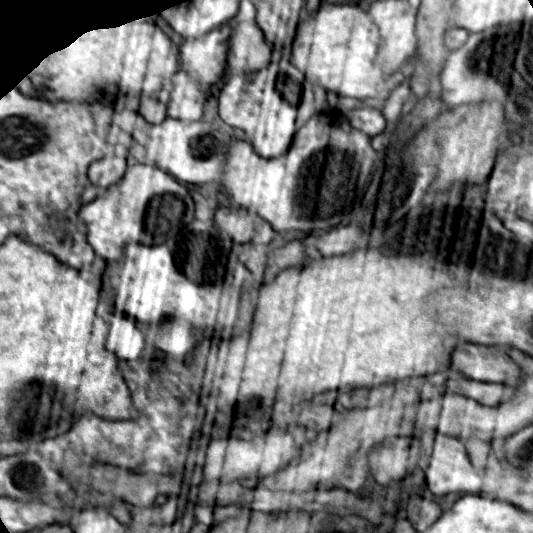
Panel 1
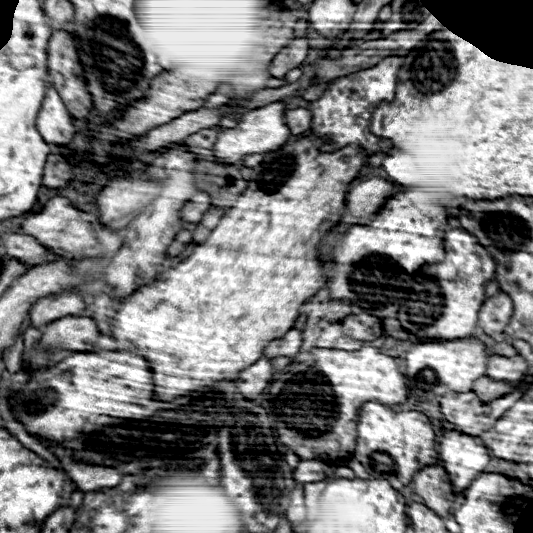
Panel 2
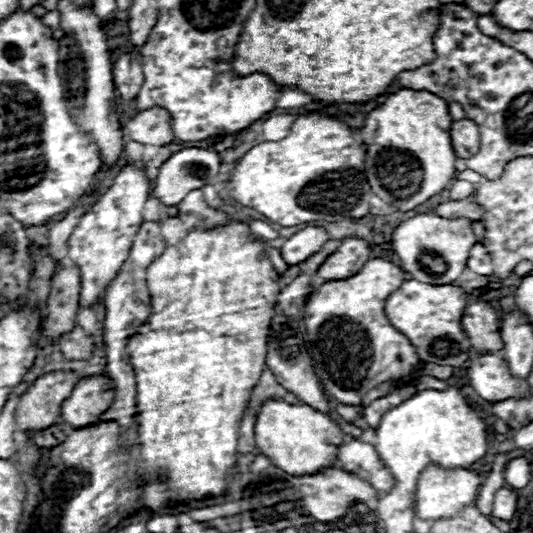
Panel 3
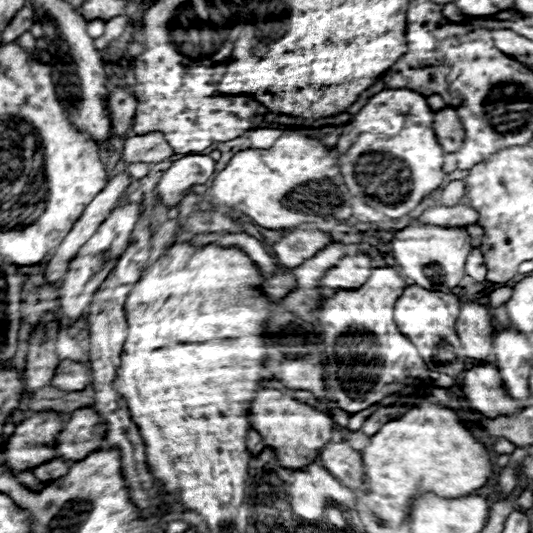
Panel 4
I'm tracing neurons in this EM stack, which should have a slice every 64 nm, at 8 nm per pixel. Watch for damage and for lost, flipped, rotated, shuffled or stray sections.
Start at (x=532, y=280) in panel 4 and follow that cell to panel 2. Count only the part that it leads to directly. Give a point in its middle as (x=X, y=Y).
(x=496, y=510)

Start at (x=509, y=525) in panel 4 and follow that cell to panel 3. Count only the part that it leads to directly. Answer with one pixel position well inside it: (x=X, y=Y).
(x=504, y=504)

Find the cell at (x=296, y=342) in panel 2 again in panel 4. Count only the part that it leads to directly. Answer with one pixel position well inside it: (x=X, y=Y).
(x=301, y=242)

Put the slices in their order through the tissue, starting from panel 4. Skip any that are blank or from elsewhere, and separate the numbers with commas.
4, 3, 1, 2

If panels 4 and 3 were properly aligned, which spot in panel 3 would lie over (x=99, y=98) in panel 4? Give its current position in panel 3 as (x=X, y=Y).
(x=103, y=76)

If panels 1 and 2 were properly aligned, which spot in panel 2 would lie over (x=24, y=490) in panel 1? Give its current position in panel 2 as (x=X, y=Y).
(x=402, y=0)

